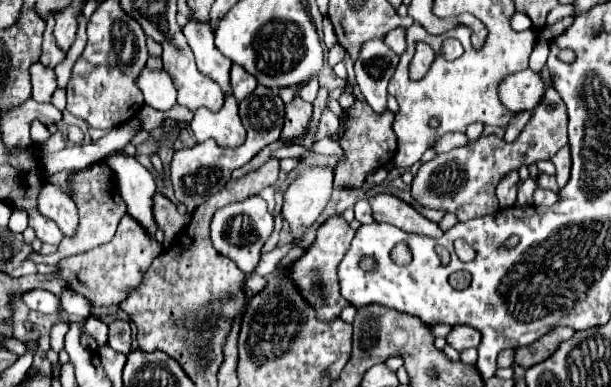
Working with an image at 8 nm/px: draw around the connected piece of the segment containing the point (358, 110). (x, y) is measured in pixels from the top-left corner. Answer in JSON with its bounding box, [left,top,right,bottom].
[334,100,396,188]

